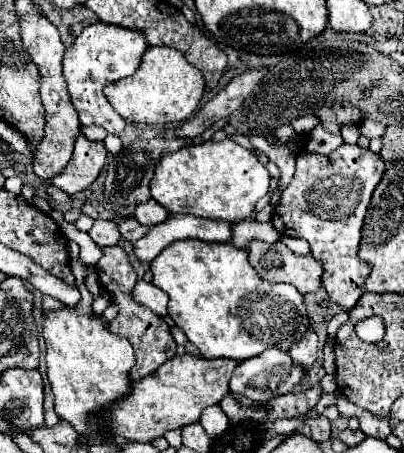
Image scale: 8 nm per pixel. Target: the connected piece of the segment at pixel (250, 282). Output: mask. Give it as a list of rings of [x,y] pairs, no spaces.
[[[179,240],[165,248],[151,260],[153,284],[169,296],[169,316],[185,332],[185,336],[199,348],[201,356],[247,360],[271,346],[291,350],[291,344],[301,340],[303,330],[309,326],[309,316],[303,296],[291,284],[271,284],[259,278],[247,260],[247,252],[233,244],[213,244],[201,240]]]

